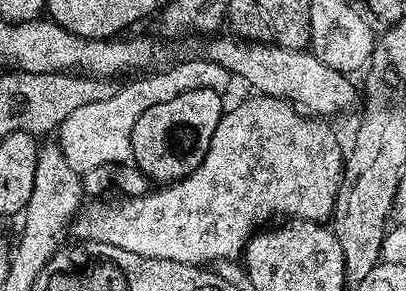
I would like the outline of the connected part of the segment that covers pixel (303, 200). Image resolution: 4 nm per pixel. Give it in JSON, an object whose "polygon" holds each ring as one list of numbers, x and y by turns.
{"polygon":[[264,95,251,96,255,97,249,98,248,101,241,102,240,105,233,106,232,109,230,106,230,108,224,112,223,118,217,123,217,131,213,131,213,139,209,143,209,151,205,155,205,159,188,177,183,177,180,181,172,181,164,184,162,187,156,188,159,189,156,193,147,193,144,197,123,195,115,199,119,201,95,199,90,203,84,204,73,222,73,233,75,229,76,238,84,241,113,243,113,247,125,247,125,251,133,251,133,255,169,259,177,263,185,263,186,265,206,266,208,263,216,263,224,258,238,258,243,250,246,249,247,242,255,236,257,230,270,222,267,221,270,217,279,217,275,219,326,222,328,218,332,216,335,209,335,201,338,198,341,186,344,184,343,169,345,170,345,162,340,138,335,138,334,131,323,122,326,120,320,119,315,115,304,115,290,101,283,101,280,97,268,97]]}

